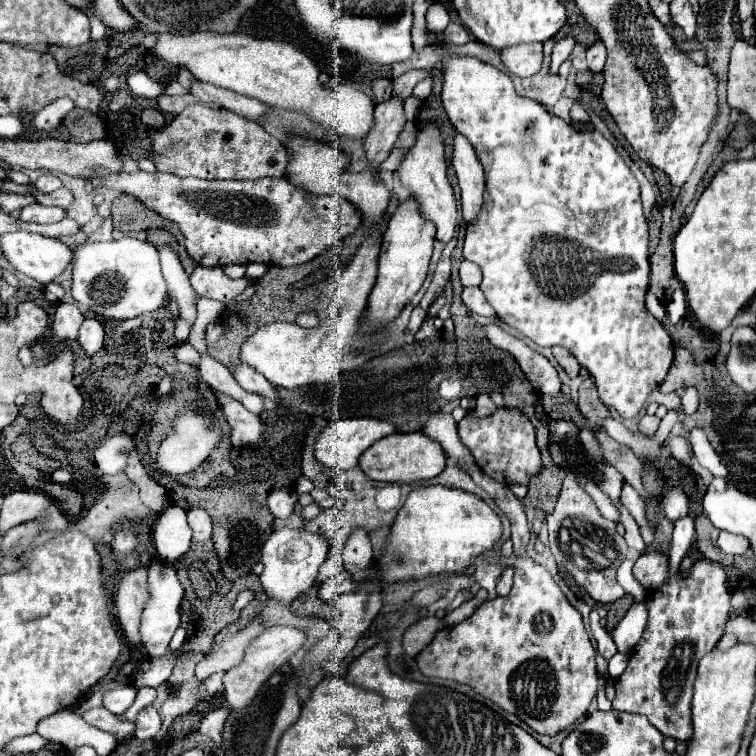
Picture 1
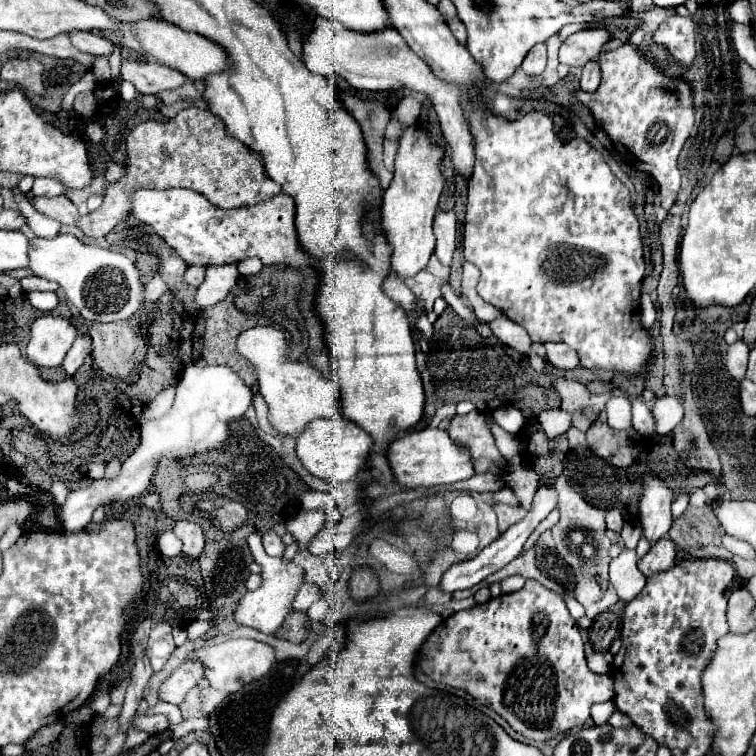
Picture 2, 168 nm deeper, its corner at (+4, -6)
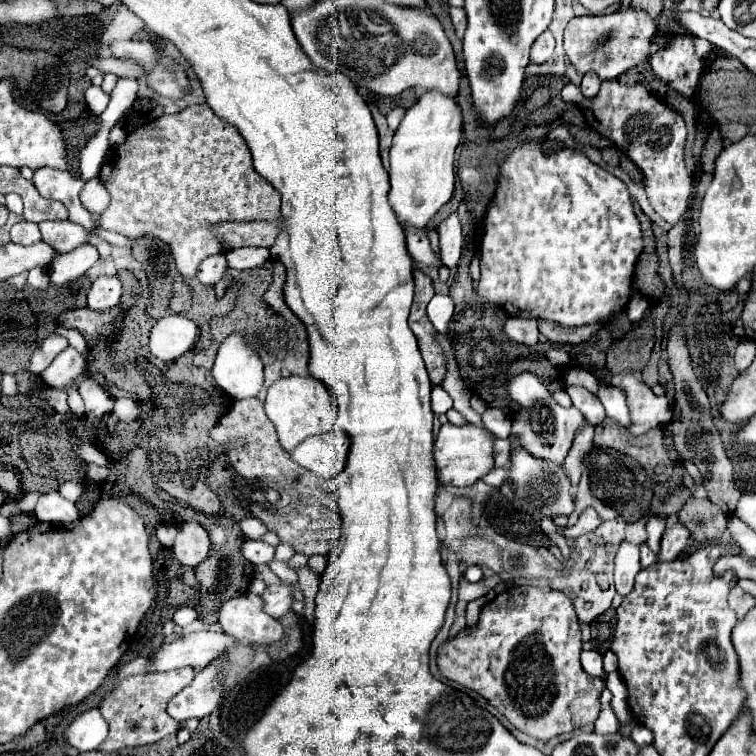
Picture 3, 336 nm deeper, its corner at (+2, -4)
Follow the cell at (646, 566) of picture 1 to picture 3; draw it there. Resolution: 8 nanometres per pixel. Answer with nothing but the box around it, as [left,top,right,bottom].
[658,521,690,561]

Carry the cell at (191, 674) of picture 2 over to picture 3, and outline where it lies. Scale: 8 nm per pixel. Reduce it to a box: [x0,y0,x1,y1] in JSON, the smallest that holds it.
[98,667,194,753]

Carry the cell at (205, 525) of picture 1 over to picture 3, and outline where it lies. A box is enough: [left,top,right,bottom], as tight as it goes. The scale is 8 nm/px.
[172,521,210,567]

